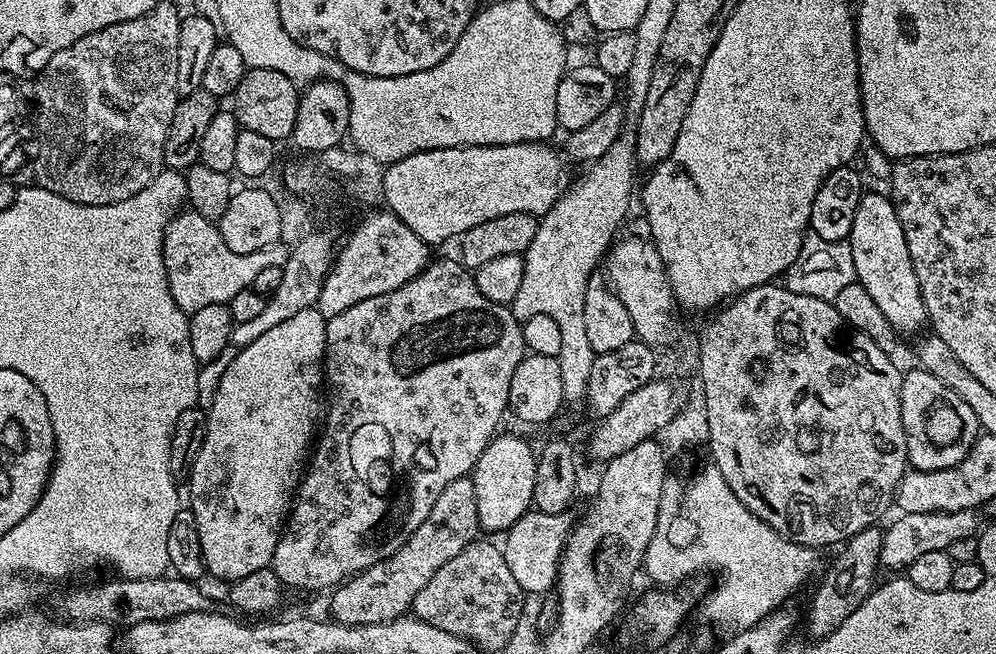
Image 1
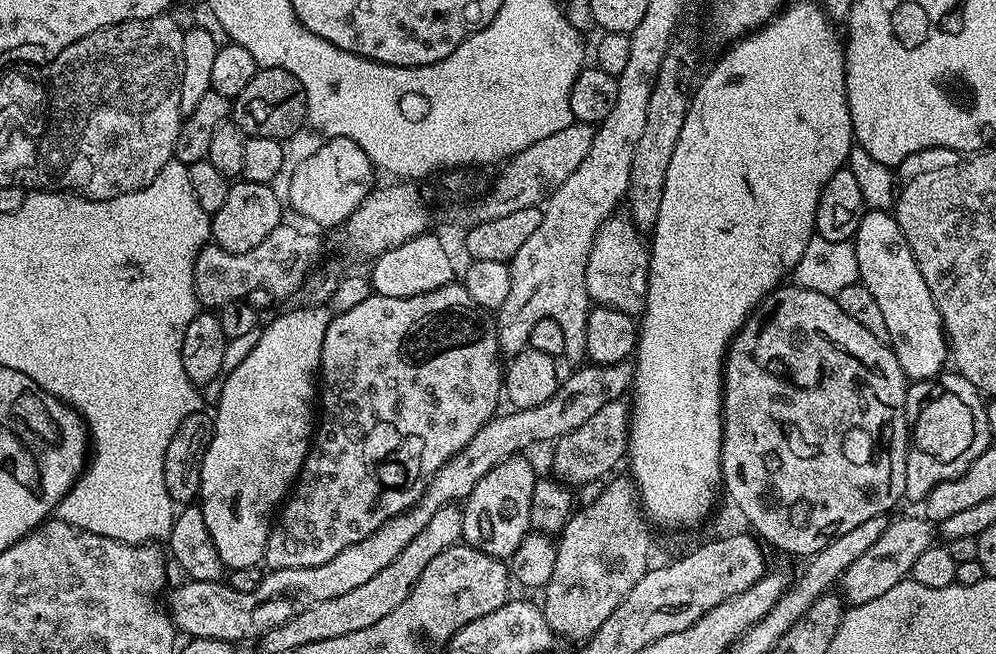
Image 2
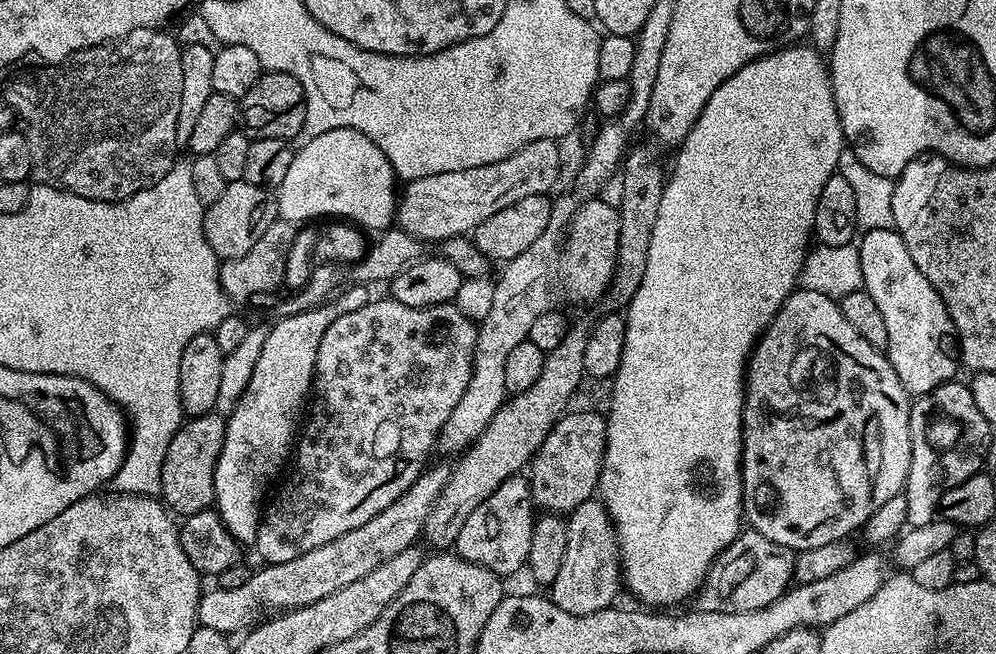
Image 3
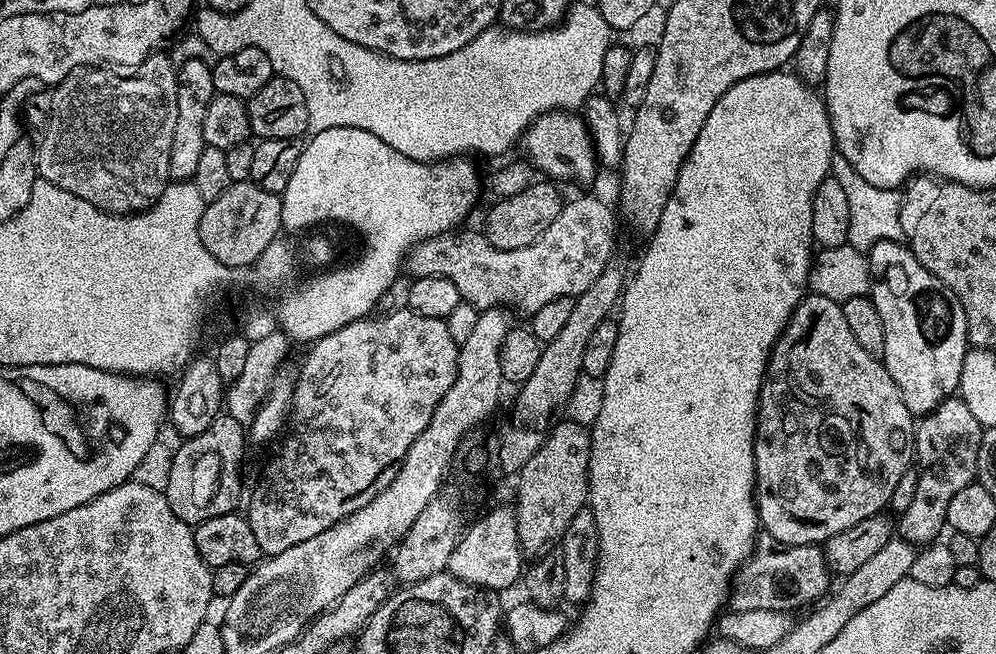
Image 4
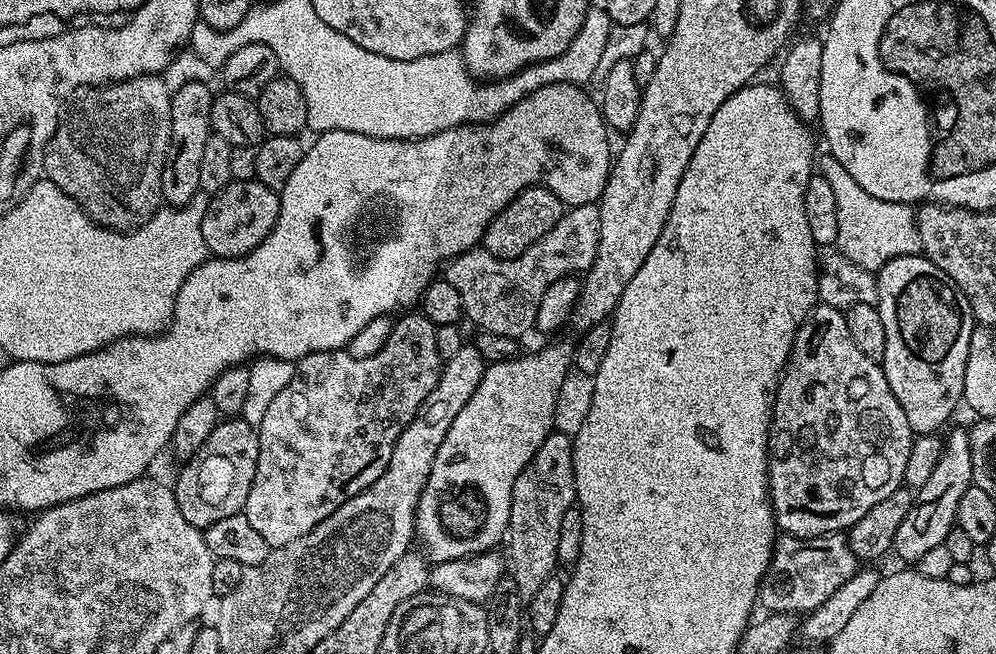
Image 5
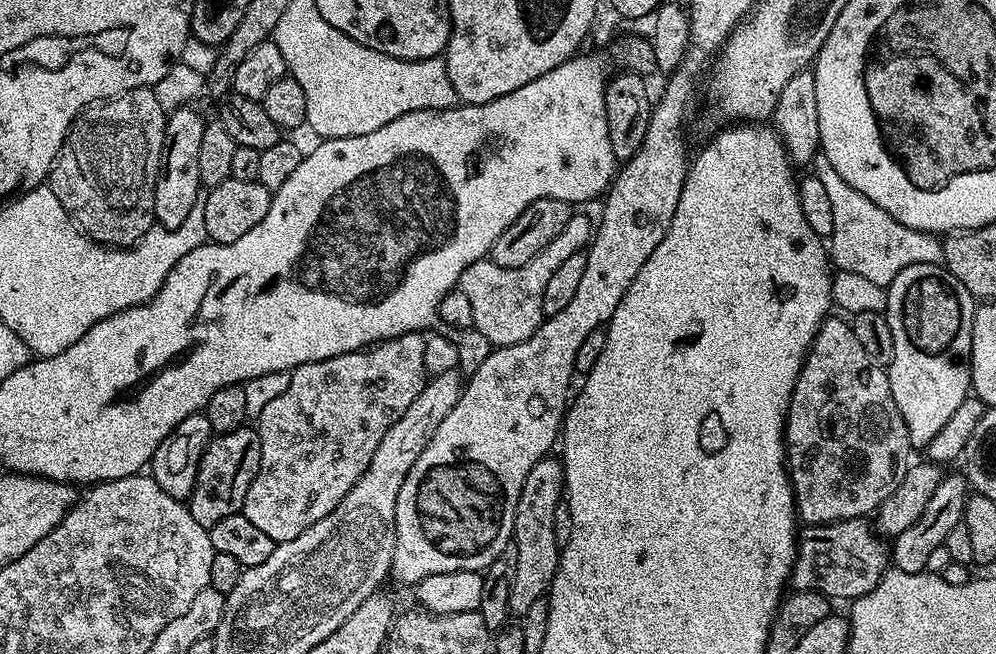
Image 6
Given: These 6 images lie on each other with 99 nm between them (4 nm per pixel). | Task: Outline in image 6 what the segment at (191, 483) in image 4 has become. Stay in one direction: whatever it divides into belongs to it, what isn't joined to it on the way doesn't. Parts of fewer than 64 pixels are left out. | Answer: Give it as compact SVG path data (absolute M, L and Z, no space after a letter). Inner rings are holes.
M245 426L233 432L213 435L202 454L192 495L186 501L188 513L194 518L194 522L210 529L222 522L222 518L237 515L244 507L246 490L250 490L250 482L254 482L259 465L260 439L255 427Z

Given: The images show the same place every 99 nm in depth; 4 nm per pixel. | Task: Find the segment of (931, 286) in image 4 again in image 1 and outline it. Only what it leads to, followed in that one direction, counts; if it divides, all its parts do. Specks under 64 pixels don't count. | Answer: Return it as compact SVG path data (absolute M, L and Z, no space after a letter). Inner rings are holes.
M865 191L858 202L858 214L854 214L854 226L850 230L847 241L854 258L856 280L870 293L870 298L886 314L890 326L901 334L916 332L928 324L926 302L922 300L922 290L918 286L918 274L914 274L914 262L910 262L910 250L906 250L906 234L902 234L902 222L898 222L896 208L887 195L880 192Z

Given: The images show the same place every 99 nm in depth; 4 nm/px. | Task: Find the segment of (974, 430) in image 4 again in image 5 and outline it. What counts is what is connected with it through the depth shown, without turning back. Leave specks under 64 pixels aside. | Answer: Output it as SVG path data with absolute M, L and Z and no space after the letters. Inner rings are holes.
M956 428L949 436L943 437L944 449L938 458L938 466L934 466L934 474L930 474L930 479L926 481L926 486L922 486L915 493L914 503L911 510L906 514L906 518L902 518L902 526L898 526L898 534L894 534L894 542L891 551L896 552L896 556L900 560L905 560L905 565L912 566L917 560L925 557L927 553L939 544L944 543L946 534L950 534L950 530L956 527L956 515L958 514L958 502L962 498L962 494L966 494L966 490L972 484L972 463L970 462L970 438L965 429Z

